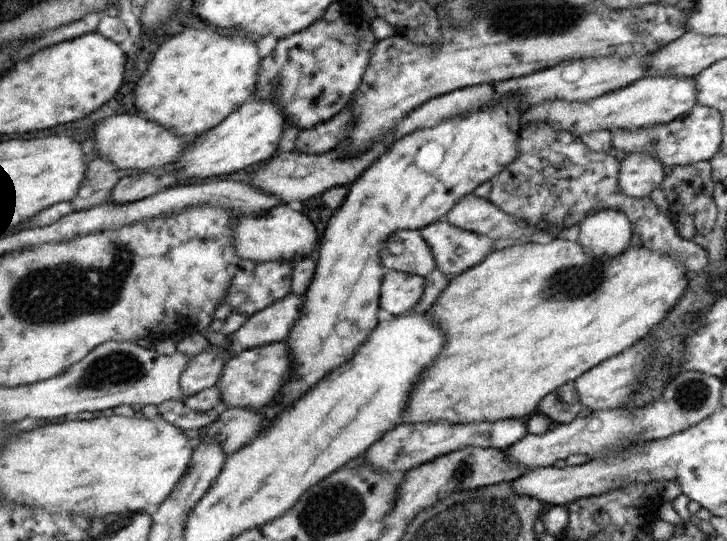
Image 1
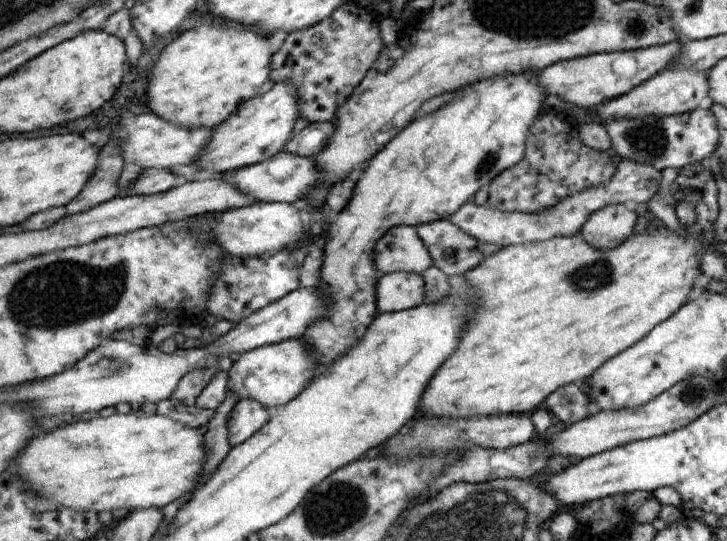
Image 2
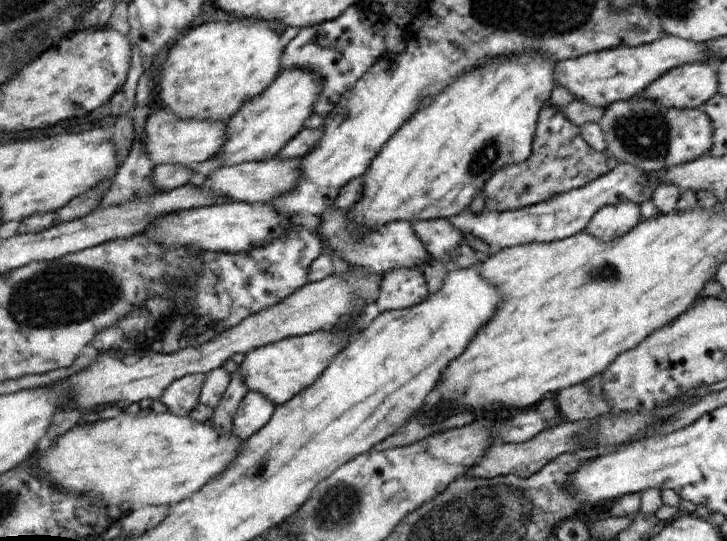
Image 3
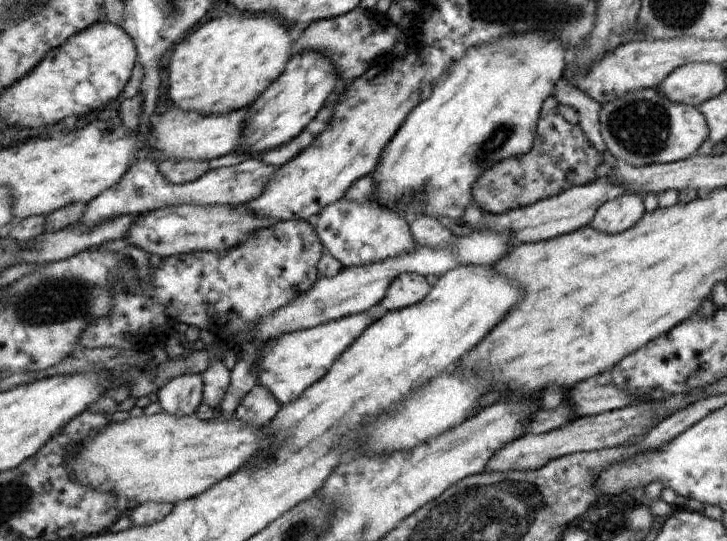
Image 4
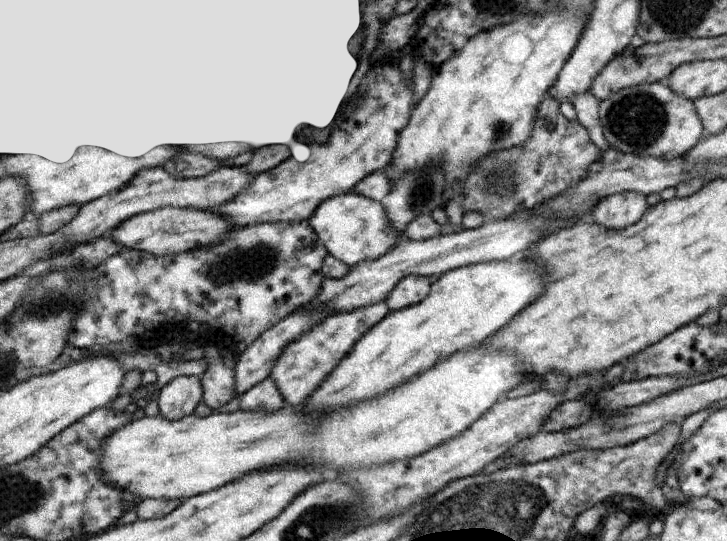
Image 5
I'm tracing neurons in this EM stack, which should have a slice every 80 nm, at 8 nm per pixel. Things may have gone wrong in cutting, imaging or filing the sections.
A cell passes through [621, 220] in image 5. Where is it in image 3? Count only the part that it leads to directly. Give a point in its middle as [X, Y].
[612, 222]

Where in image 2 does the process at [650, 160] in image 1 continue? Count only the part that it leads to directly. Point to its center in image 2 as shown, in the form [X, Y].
[635, 184]

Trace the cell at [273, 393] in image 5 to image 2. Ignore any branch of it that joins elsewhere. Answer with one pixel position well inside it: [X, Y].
[247, 417]

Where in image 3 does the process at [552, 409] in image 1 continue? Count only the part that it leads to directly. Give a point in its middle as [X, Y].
[575, 404]

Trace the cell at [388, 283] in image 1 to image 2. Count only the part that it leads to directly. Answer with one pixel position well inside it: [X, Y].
[395, 292]

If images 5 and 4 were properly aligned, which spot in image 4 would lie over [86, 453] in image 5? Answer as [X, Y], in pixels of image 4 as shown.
[86, 453]

